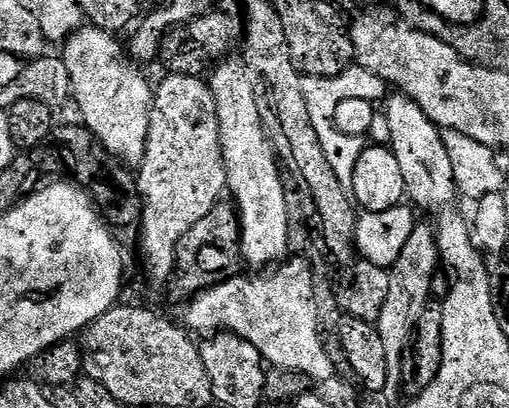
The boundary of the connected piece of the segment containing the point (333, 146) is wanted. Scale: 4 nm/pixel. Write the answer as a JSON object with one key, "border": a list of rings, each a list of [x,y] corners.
{"border":[[[358,66],[346,68],[333,78],[303,76],[301,94],[305,94],[305,106],[309,106],[309,119],[313,122],[313,130],[317,130],[321,150],[325,150],[325,158],[329,158],[329,166],[333,166],[333,174],[337,174],[337,178],[344,186],[349,186],[353,182],[353,172],[357,170],[357,158],[361,158],[365,140],[362,136],[345,134],[335,124],[335,118],[339,115],[339,104],[349,98],[365,98],[372,102],[379,102],[379,99],[382,101],[388,92],[389,85],[381,78],[377,78],[373,70],[365,70]]]}

